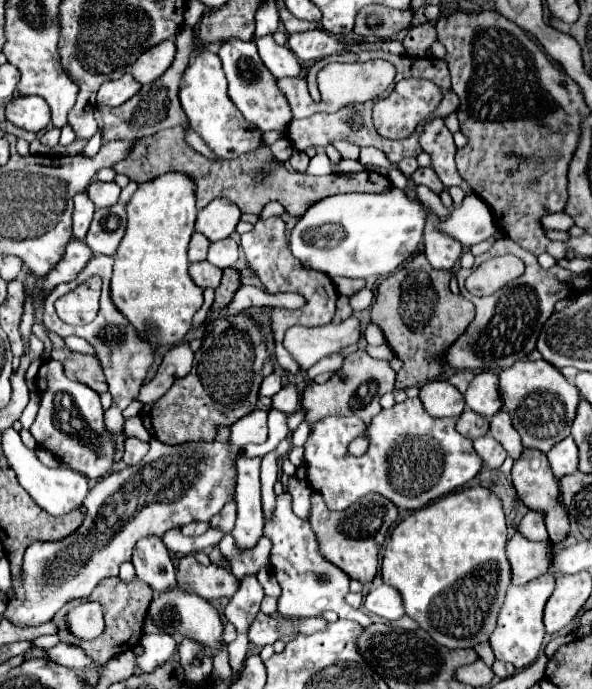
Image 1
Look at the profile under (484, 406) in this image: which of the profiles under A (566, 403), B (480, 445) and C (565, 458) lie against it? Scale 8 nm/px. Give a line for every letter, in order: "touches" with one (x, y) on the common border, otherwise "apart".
A: touches (498, 389)
B: apart
C: apart

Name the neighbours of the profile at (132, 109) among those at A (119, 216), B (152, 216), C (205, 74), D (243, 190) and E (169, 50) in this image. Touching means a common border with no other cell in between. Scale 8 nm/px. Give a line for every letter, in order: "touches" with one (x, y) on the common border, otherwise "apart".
A: apart
B: apart
C: touches (185, 113)
D: touches (184, 137)
E: touches (168, 68)

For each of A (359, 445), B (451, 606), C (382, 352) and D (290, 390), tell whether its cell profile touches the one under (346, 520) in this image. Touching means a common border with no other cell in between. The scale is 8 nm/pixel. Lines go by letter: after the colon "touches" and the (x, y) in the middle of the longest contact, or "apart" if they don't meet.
A: apart
B: touches (388, 535)
C: apart
D: apart

